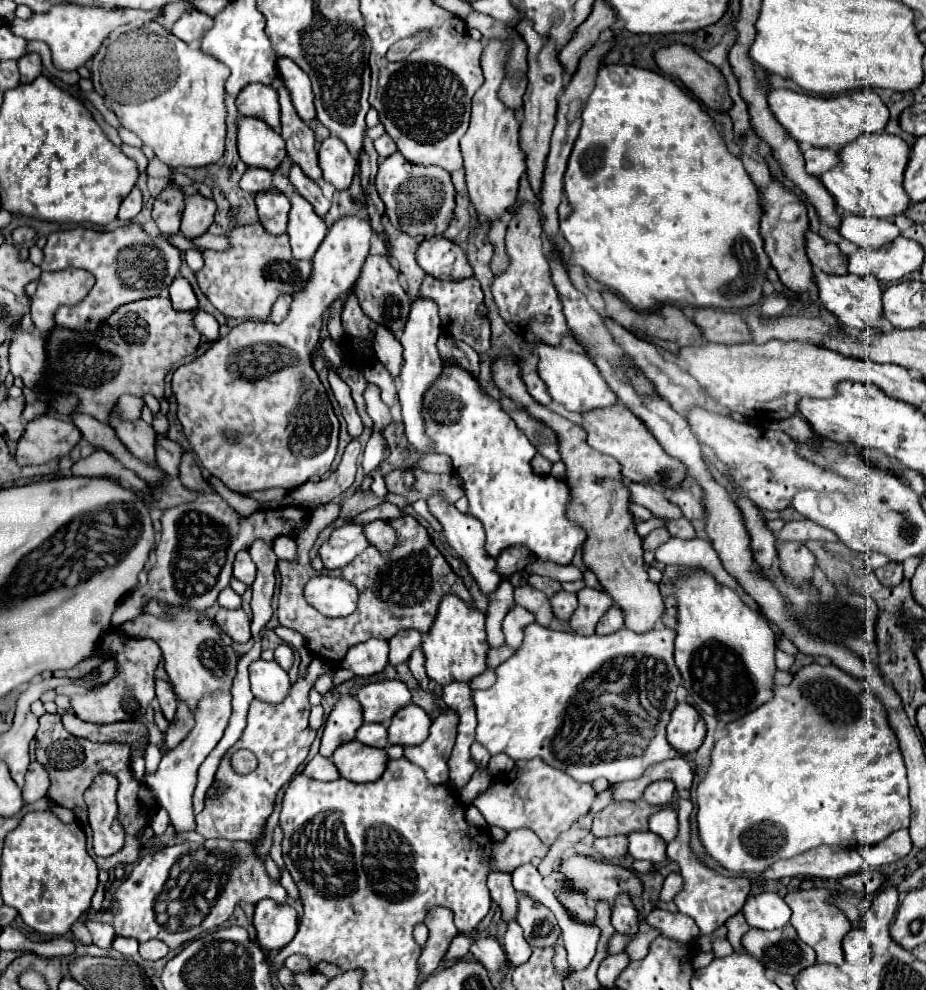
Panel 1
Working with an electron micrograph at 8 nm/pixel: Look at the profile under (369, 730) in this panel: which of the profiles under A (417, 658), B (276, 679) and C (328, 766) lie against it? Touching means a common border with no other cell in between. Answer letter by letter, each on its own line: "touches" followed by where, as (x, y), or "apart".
A: apart
B: apart
C: apart

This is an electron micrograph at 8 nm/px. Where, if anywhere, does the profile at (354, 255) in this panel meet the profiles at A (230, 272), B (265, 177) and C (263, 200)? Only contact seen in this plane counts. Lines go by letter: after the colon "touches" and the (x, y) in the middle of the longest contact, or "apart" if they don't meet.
A: touches (307, 280)
B: apart
C: apart

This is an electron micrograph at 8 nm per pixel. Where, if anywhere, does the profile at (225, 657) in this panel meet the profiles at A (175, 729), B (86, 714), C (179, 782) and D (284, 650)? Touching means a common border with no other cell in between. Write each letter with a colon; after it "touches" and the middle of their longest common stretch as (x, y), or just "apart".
A: touches (188, 707)
B: touches (140, 638)
C: touches (208, 695)
D: apart

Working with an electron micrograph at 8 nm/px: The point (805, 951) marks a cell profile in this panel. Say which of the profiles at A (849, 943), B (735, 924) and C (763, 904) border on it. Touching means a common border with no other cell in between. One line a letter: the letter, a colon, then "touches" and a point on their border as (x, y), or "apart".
A: apart
B: touches (741, 940)
C: touches (768, 930)

